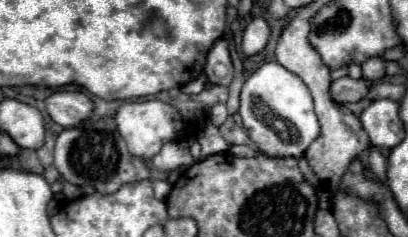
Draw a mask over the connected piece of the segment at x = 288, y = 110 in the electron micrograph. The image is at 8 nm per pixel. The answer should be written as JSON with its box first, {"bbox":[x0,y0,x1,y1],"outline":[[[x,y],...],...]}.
{"bbox":[240,62,320,158],"outline":[[[278,62],[262,64],[246,82],[240,94],[240,116],[248,136],[272,158],[300,158],[308,144],[318,136],[320,124],[314,114],[312,96],[306,84]]]}

